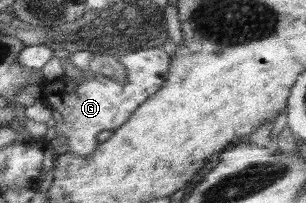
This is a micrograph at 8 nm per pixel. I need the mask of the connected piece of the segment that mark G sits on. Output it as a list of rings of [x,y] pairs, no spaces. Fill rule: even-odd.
[[[147,47],[133,52],[125,53],[119,57],[120,63],[126,68],[126,81],[116,81],[105,75],[67,76],[57,79],[45,79],[41,82],[44,100],[50,100],[51,108],[63,115],[61,124],[52,123],[50,135],[67,139],[67,152],[73,156],[89,156],[98,146],[97,135],[102,131],[115,131],[128,122],[129,117],[144,104],[145,100],[159,90],[169,74],[170,53],[161,47]]]

